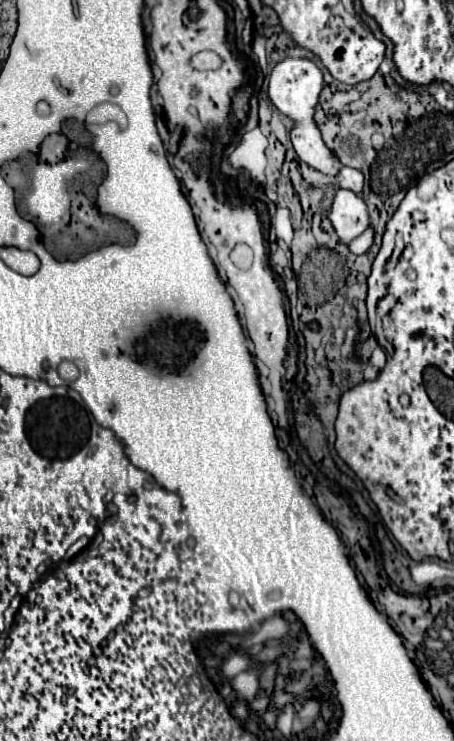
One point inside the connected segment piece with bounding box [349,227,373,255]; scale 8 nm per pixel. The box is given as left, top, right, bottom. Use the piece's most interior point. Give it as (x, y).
(363, 242)

